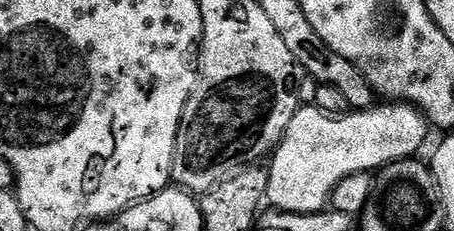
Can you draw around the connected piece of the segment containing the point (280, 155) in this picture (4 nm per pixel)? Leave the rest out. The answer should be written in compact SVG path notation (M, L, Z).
M395 100L390 104L376 104L369 110L357 110L332 116L322 114L314 105L307 104L295 113L285 136L269 158L269 184L266 201L276 211L293 214L321 214L328 209L331 194L339 182L355 173L379 172L387 165L398 164L402 158L418 155L427 138L429 123L420 110Z

